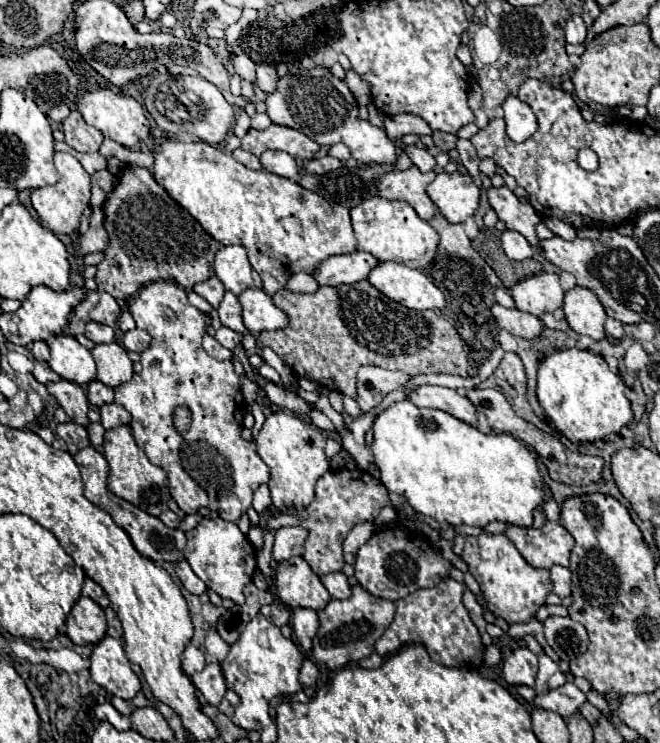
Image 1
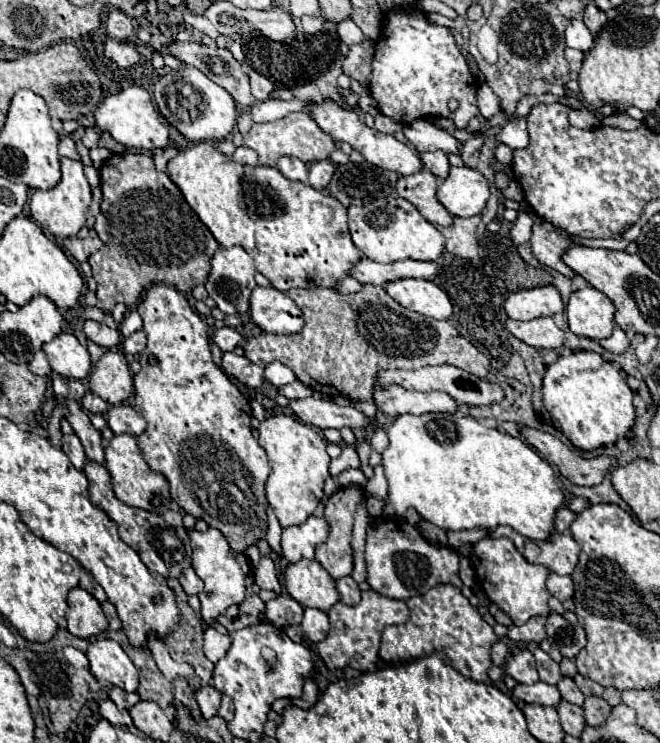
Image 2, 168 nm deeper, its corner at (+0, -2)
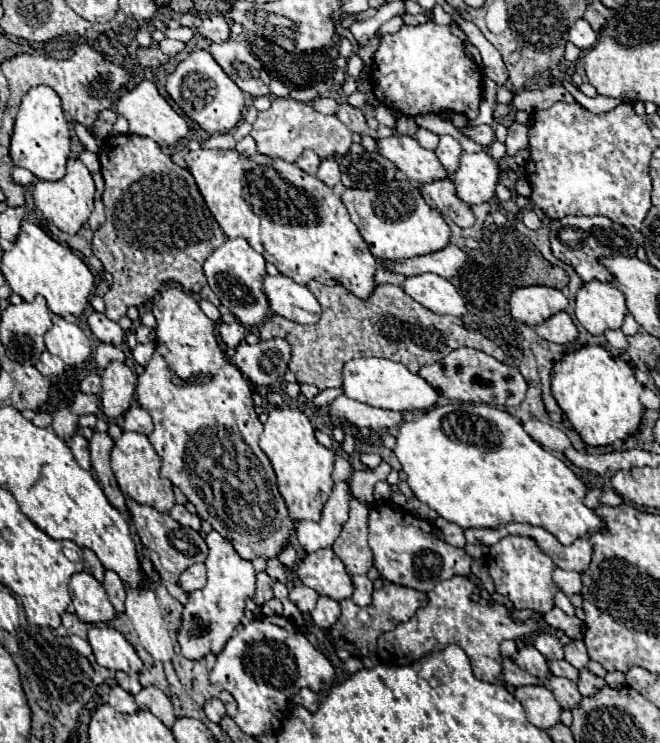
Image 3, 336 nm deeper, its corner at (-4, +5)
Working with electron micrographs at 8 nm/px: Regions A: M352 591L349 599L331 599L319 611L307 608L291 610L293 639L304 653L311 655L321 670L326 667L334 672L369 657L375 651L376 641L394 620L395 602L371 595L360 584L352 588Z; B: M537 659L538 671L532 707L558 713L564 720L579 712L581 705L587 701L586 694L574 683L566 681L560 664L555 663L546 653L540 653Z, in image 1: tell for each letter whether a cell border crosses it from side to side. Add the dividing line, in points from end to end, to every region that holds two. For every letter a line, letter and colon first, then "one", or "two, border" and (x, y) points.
A: two, border (317, 611), (319, 626), (313, 636), (310, 653)
B: two, border (566, 682), (556, 688), (550, 688), (545, 692), (535, 694)

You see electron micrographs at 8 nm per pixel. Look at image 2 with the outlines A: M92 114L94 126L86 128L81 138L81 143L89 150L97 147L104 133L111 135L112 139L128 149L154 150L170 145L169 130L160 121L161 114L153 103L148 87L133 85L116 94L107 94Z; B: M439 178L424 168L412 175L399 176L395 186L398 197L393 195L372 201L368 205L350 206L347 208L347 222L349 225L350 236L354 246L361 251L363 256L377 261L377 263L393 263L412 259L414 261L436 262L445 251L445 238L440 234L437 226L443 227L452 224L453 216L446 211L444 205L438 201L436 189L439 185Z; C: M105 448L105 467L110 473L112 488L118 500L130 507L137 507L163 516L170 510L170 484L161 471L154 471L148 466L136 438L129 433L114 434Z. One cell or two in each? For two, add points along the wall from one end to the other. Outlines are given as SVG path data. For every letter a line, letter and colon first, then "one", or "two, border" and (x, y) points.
A: one
B: two, border (398, 197), (405, 198), (428, 221), (436, 226)
C: one

